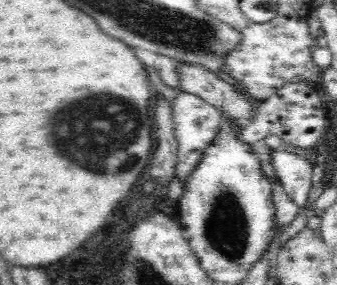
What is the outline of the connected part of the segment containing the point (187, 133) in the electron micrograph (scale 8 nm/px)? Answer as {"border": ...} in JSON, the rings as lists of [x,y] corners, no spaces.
{"border":[[[178,91],[171,103],[172,119],[174,122],[174,135],[177,141],[176,176],[182,186],[190,179],[190,174],[201,160],[202,152],[206,146],[216,137],[218,126],[223,121],[218,108],[205,102],[202,98],[188,92]]]}

